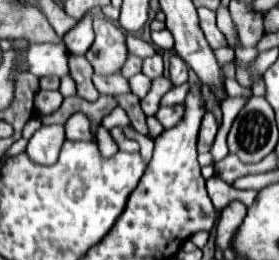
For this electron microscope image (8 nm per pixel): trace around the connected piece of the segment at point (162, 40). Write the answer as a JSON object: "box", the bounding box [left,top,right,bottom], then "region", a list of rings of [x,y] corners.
{"box":[152,29,174,49],"region":[[[168,29],[154,31],[154,33],[152,33],[152,41],[154,41],[154,45],[160,47],[160,49],[172,49],[172,45],[174,45],[174,39],[172,39],[172,35],[170,35]]]}

